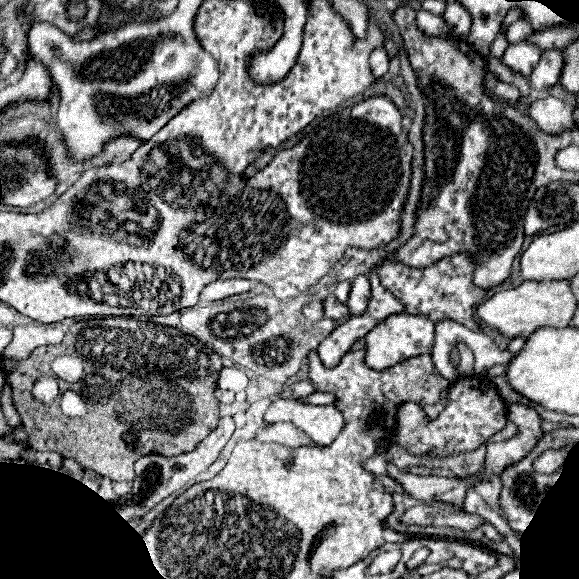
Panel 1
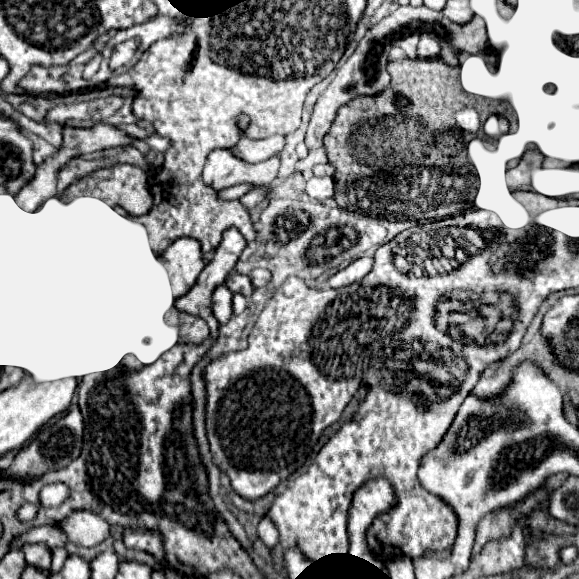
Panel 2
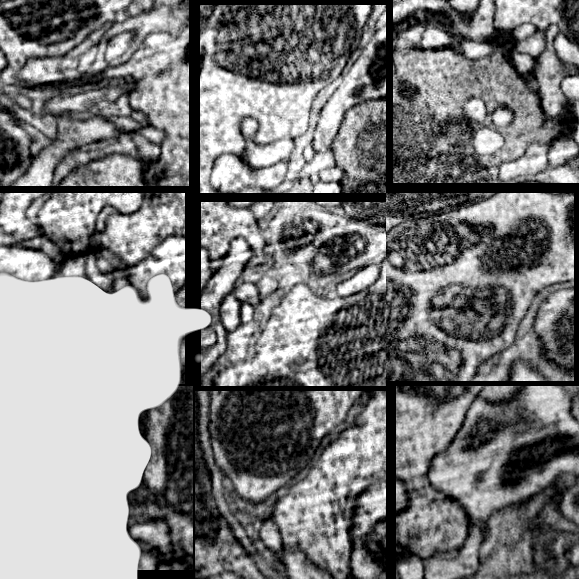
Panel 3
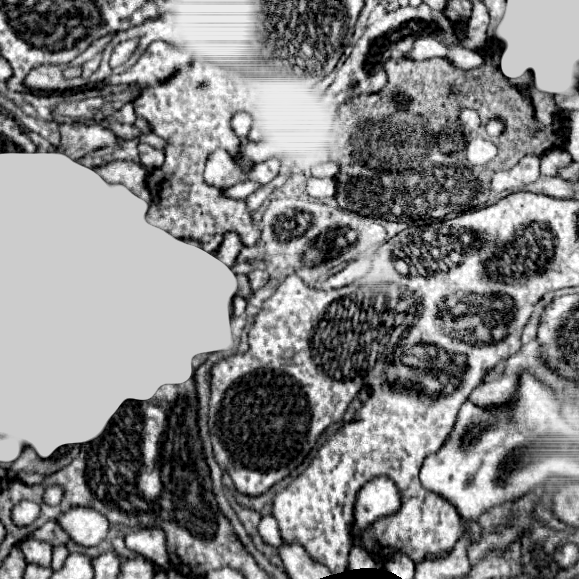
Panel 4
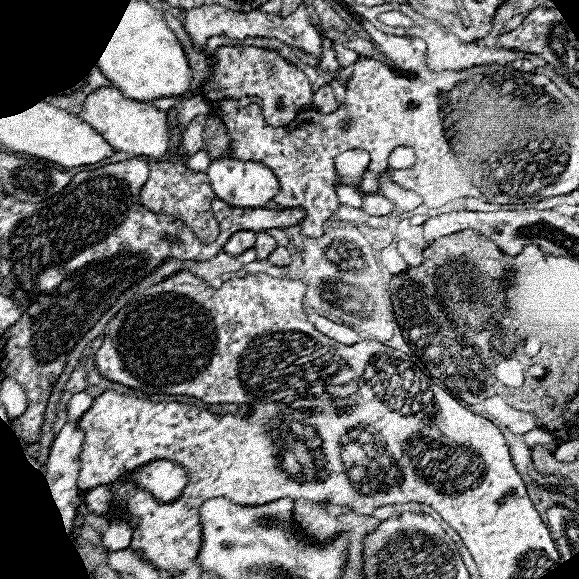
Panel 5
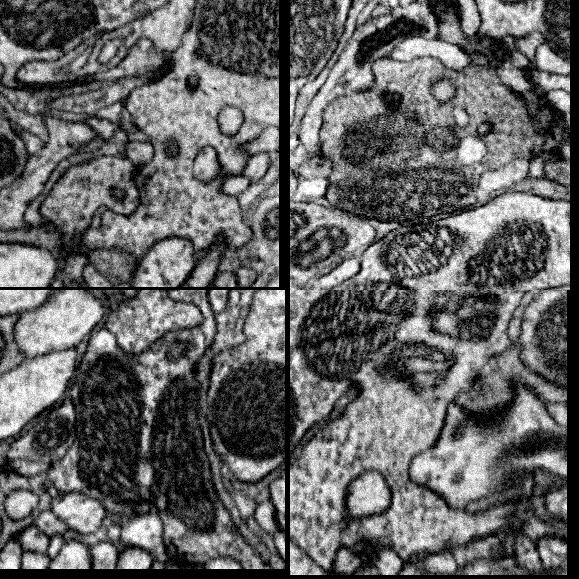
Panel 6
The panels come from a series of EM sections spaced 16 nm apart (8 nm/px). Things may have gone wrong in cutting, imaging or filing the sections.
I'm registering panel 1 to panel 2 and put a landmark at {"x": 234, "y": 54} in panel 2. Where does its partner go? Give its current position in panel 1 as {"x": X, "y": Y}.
{"x": 278, "y": 531}

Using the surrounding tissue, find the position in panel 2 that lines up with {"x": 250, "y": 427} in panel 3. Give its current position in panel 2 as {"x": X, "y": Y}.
{"x": 248, "y": 423}

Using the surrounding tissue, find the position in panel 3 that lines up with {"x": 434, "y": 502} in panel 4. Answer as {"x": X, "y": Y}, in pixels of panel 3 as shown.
{"x": 443, "y": 502}

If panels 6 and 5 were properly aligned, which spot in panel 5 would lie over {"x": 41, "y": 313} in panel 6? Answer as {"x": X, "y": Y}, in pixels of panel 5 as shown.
{"x": 128, "y": 105}

